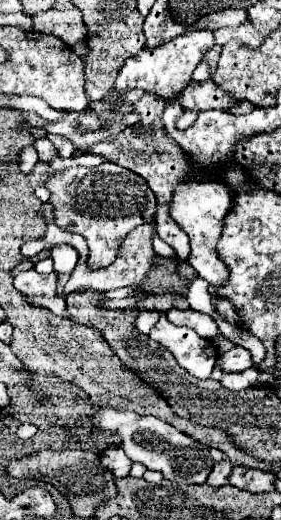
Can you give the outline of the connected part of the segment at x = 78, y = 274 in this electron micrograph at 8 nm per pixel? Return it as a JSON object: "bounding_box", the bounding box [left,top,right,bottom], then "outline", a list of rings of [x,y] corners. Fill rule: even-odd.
{"bounding_box":[57,223,155,297],"outline":[[[145,223],[145,225],[141,225],[141,227],[135,227],[135,229],[123,239],[121,247],[117,249],[117,259],[115,259],[109,267],[105,267],[105,269],[101,269],[101,271],[97,271],[97,269],[91,271],[91,269],[87,267],[87,263],[85,263],[85,257],[79,255],[77,267],[73,269],[73,273],[71,273],[69,281],[65,283],[63,291],[57,291],[57,295],[59,295],[59,297],[67,297],[67,295],[71,295],[71,293],[81,293],[81,291],[87,291],[87,289],[91,289],[91,291],[109,291],[109,289],[131,287],[131,285],[141,283],[141,281],[147,277],[149,269],[153,267],[153,259],[155,259],[155,251],[153,251],[153,245],[151,245],[151,229],[153,229],[151,223]]]}

